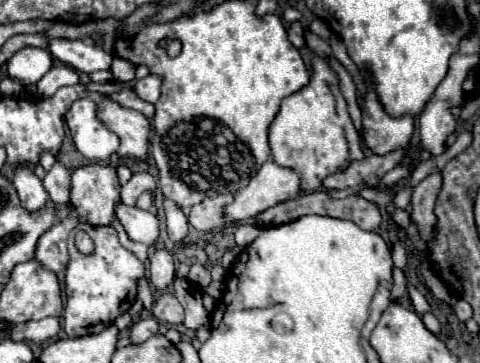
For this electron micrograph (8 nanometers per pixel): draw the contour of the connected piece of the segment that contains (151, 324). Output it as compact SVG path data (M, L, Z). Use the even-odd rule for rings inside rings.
M141 319L131 327L131 341L133 343L143 343L151 335L155 335L157 329L159 329L159 321L157 319Z

